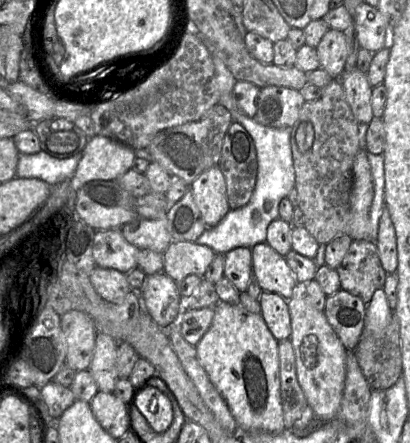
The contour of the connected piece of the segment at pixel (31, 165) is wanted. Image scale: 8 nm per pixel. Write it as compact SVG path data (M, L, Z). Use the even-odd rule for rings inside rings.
M41 150L35 154L20 153L16 176L41 179L50 186L71 180L82 153L69 158L56 158Z

